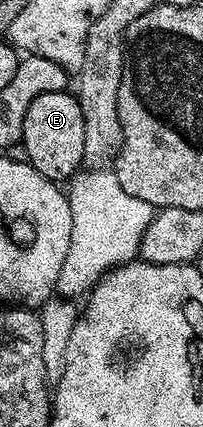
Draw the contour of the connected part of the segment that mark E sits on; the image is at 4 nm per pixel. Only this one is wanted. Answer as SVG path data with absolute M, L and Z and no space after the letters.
M65 90L36 97L36 101L28 105L28 113L24 113L20 147L26 150L25 158L34 166L36 173L55 181L69 180L78 171L77 167L81 168L84 163L84 113L78 104L77 94Z

